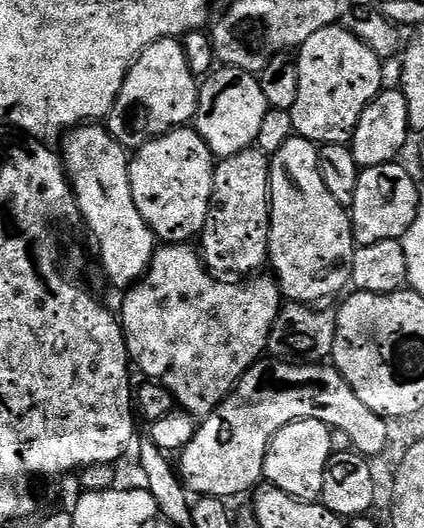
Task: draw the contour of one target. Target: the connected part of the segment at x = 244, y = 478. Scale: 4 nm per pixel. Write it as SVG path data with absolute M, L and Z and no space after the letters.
M259 360L239 379L232 394L228 394L219 404L219 408L215 408L215 412L198 425L191 444L187 444L184 450L180 451L181 482L190 495L233 500L236 494L245 494L249 489L252 491L262 481L265 472L265 457L271 439L284 426L298 422L301 418L319 420L333 430L347 432L347 436L351 436L353 450L356 453L372 456L383 452L383 448L387 448L386 419L371 412L371 408L367 408L363 400L355 396L351 384L347 384L347 380L339 373L336 366L280 360L265 361Z

